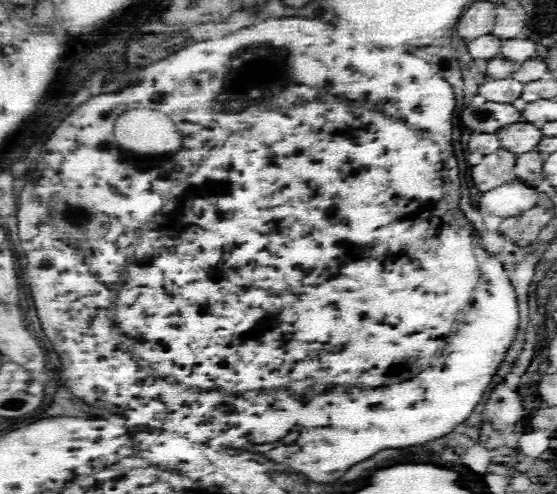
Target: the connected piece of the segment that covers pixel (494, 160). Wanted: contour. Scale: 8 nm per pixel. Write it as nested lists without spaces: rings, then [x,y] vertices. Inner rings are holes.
[[[500,148],[496,154],[486,156],[482,160],[482,164],[472,168],[472,180],[480,192],[488,192],[488,190],[504,186],[504,184],[508,184],[508,180],[516,178],[514,168],[516,168],[516,156],[512,152]]]

